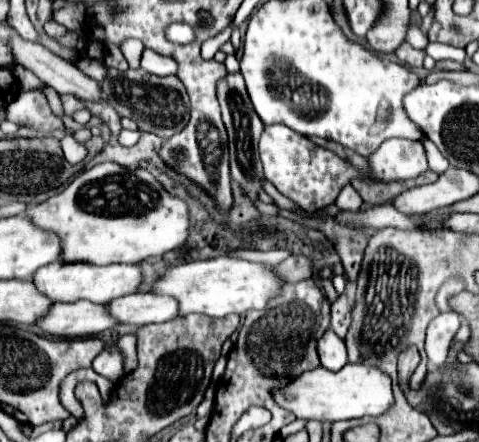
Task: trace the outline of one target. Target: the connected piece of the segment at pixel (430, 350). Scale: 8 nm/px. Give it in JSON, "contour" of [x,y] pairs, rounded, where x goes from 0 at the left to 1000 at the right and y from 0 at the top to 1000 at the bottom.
{"contour":[[[921,706],[891,742],[891,774],[887,792],[896,805],[900,828],[921,828],[933,814],[937,801],[937,778],[946,760],[954,756],[962,738],[962,719],[954,706]]]}

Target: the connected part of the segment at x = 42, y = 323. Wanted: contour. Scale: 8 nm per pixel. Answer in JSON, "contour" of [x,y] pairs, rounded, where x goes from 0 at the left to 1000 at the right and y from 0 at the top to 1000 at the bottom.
{"contour":[[[165,679],[152,688],[115,683],[111,697],[102,697],[102,715],[77,724],[77,738],[111,760],[177,765],[240,742],[244,729],[228,715],[215,688]]]}

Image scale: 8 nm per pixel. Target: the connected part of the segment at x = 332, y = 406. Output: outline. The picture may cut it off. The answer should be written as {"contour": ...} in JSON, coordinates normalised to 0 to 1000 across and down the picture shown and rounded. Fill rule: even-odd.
{"contour":[[[724,824],[704,842],[691,842],[674,828],[633,842],[628,851],[595,869],[595,878],[578,878],[578,887],[570,887],[570,905],[578,905],[587,923],[612,932],[620,946],[704,955],[758,941],[791,941],[816,919],[820,887],[816,855],[800,846],[791,833],[762,824]]]}

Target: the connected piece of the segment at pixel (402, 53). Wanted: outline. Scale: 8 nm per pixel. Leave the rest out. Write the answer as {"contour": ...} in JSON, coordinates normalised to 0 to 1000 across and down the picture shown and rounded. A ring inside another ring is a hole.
{"contour":[[[841,95],[829,113],[825,113],[829,131],[837,145],[850,145],[850,149],[862,149],[862,154],[875,154],[883,149],[883,131],[887,131],[887,113],[866,113],[858,100]]]}

